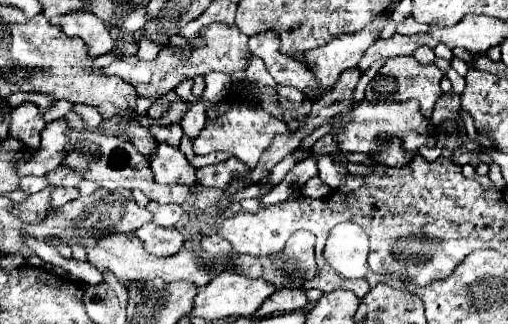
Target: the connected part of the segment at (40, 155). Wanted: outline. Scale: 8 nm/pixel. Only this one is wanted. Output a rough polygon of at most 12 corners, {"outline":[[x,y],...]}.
{"outline":[[46,124],[40,146],[22,148],[18,176],[42,176],[64,158],[68,124]]}

